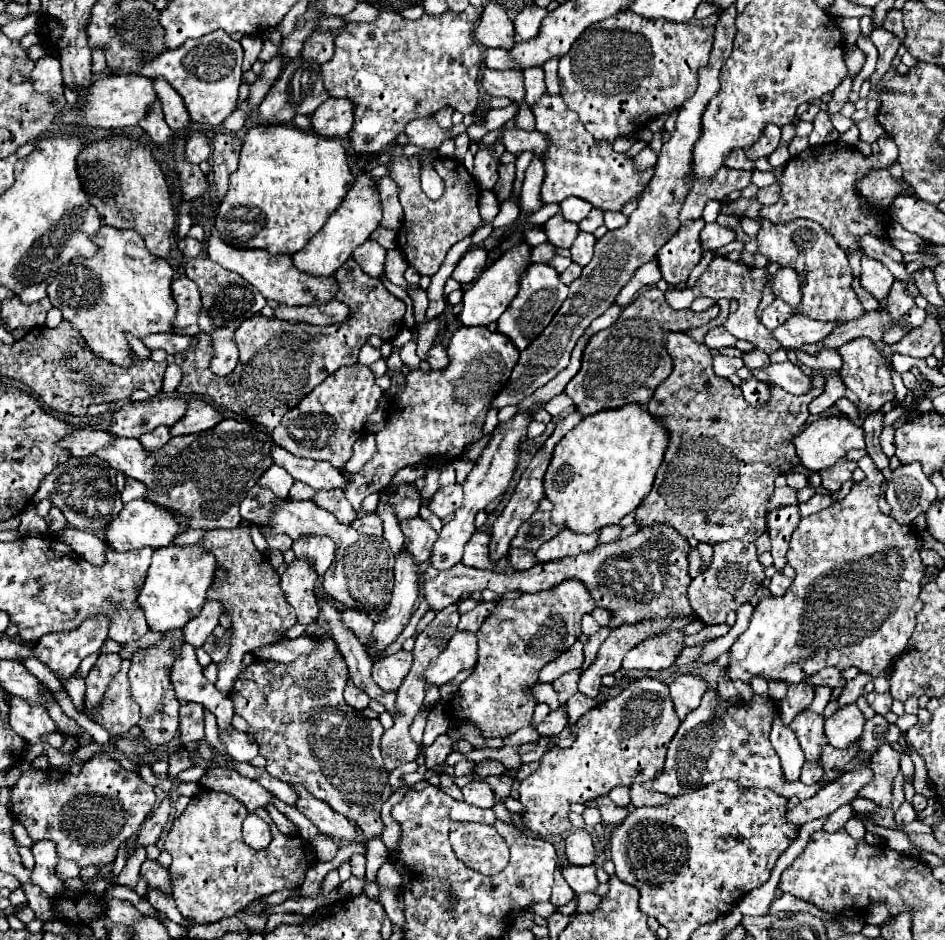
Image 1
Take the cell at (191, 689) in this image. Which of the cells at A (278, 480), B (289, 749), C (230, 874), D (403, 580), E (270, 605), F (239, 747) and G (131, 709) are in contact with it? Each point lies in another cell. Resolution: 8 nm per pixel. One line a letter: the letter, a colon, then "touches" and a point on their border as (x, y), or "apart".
A: apart
B: touches (232, 704)
C: apart
D: apart
E: touches (219, 690)
F: touches (225, 732)
G: apart

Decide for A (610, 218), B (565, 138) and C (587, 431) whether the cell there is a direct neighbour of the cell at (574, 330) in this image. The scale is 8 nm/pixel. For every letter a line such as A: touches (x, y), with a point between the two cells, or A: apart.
A: touches (621, 227)
B: touches (649, 181)
C: apart

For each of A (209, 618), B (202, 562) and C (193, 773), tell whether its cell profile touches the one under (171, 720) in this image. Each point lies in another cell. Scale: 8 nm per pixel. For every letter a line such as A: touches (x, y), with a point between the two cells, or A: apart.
A: touches (182, 637)
B: touches (172, 629)
C: apart

